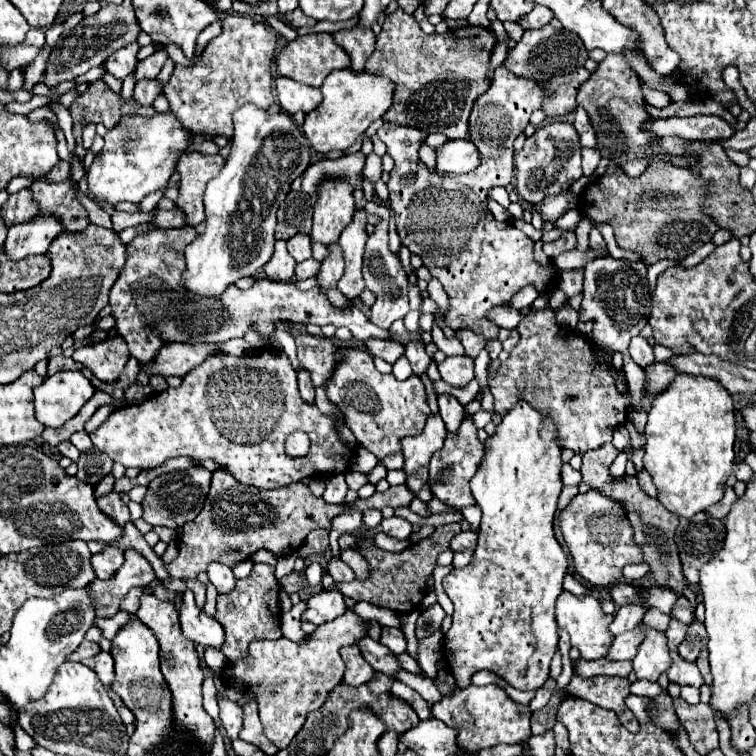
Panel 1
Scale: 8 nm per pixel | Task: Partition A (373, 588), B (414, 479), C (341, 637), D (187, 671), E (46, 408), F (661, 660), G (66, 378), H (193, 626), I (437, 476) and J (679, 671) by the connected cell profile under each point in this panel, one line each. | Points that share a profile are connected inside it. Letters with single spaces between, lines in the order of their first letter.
A
B
C
D
E G
F
H
I
J

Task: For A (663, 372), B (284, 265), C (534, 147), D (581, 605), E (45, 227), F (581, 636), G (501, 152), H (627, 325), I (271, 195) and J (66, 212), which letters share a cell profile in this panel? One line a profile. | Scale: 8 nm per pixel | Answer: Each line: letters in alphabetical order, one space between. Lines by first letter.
A
B
C
D F
E
G
H
I
J

